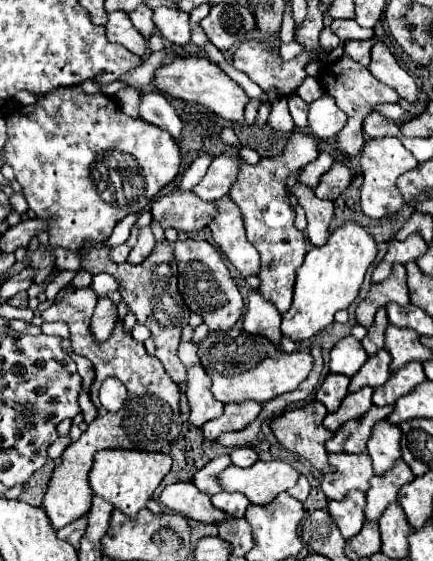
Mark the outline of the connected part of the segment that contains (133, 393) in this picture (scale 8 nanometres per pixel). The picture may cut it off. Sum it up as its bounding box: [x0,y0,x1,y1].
[41,287,179,531]

